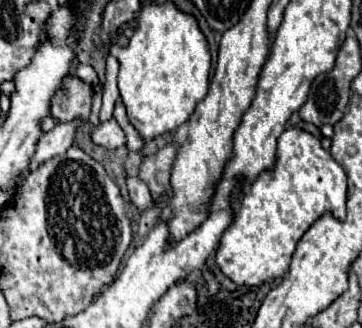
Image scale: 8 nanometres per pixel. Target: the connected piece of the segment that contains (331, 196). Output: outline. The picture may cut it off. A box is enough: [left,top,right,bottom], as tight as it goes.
[217,128,345,286]

